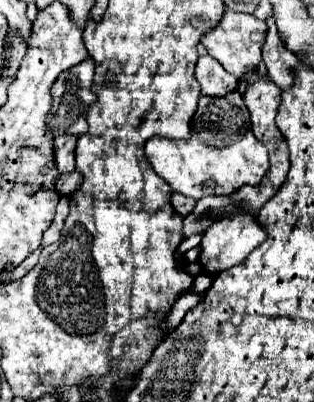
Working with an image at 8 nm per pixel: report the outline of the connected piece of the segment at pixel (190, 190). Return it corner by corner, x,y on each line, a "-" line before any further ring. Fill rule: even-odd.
238,91
226,97
200,97
198,123
210,123
208,129
194,127
188,141
152,137
146,143
146,157
152,169
166,181
176,193
192,199
208,195
232,195
242,185
258,185
268,171
268,151
262,141
252,133
250,113
240,99

